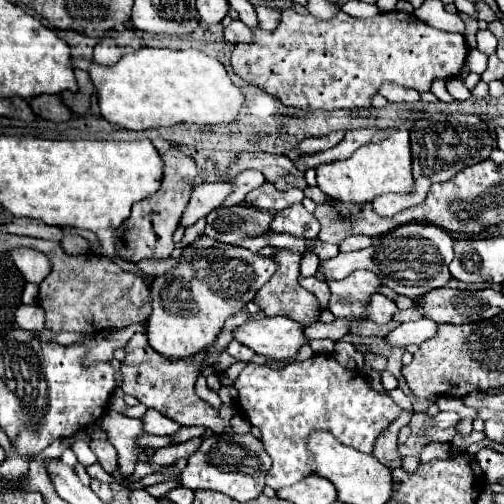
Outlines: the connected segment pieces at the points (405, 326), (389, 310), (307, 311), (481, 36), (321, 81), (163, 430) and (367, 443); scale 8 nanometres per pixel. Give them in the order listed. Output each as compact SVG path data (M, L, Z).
M417 319L417 321L411 321L411 323L401 323L397 329L393 329L385 341L391 345L391 347L405 347L405 345L421 345L423 341L431 339L433 333L437 333L437 323L431 321L431 319Z
M371 295L369 297L369 303L365 305L365 315L369 321L375 321L375 323L387 323L391 321L391 317L395 315L397 311L397 305L387 299L385 295Z
M281 251L281 255L271 255L271 259L277 263L277 271L273 273L273 277L269 279L269 283L265 283L255 296L255 302L259 308L268 317L283 316L293 319L293 321L299 321L299 323L311 323L311 321L317 321L319 319L319 303L317 299L313 297L313 293L305 291L301 285L299 285L299 263L301 263L301 257L303 255L289 255L289 251Z
M479 29L477 31L477 49L485 55L493 55L497 49L497 39L489 29Z
M293 9L281 11L281 21L275 31L263 31L259 27L253 31L253 43L237 43L231 55L233 71L247 83L261 87L263 91L279 97L285 105L297 109L353 109L369 107L371 97L379 91L381 81L391 81L403 87L413 87L417 91L429 91L431 83L441 77L455 77L465 63L467 43L461 33L449 33L435 29L415 15L403 11L379 13L371 19L355 19L339 11L335 17L323 21L313 15L299 15Z
M149 409L143 417L143 425L145 425L145 431L149 431L151 435L175 435L181 425L163 417L159 411L155 409Z
M313 355L307 361L279 369L247 363L233 387L239 391L239 411L261 431L263 447L273 461L267 485L275 491L311 473L309 455L299 455L299 445L313 429L325 429L341 443L371 453L375 437L401 413L401 407L387 393L375 391L357 369L339 365L333 355Z

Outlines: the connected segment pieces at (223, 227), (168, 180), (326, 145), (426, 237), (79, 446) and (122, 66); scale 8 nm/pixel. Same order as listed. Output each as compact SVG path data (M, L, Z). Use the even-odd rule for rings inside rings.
M245 203L235 207L221 207L207 215L205 235L235 245L235 241L259 237L261 231L269 231L269 223L273 215L269 211L261 211L249 207Z
M173 147L165 153L161 153L161 159L163 159L163 181L161 181L159 191L155 191L151 197L139 201L139 203L135 203L131 209L131 217L127 217L123 221L123 225L113 231L117 255L125 261L137 263L139 259L147 259L147 257L165 259L175 249L173 233L179 227L181 215L189 203L189 195L195 187L197 165L195 165L193 157L181 147Z
M333 131L333 133L323 135L323 137L309 137L309 139L301 141L297 145L297 149L299 149L299 153L309 153L309 155L319 153L319 151L327 151L333 145L337 145L343 139L343 135L345 135L343 131Z
M423 223L423 237L417 235L417 231L405 227L403 231L385 233L373 239L373 245L367 249L359 249L353 253L339 253L335 259L327 261L323 265L323 273L327 279L345 279L355 269L367 269L373 271L383 285L391 287L395 293L407 295L411 299L417 299L419 295L435 289L445 287L451 279L449 263L453 261L453 239L447 231L441 227Z
M77 439L77 441L71 445L71 449L73 449L73 453L77 455L79 463L83 463L85 467L87 467L87 465L93 465L93 463L97 463L96 455L93 453L93 451L91 451L91 447L89 447L89 443L87 443L87 441L81 441L81 439Z
M141 47L137 51L125 53L117 65L101 67L91 63L89 77L97 89L97 101L101 115L121 127L121 129L151 129L151 127L171 127L177 123L195 123L195 125L213 125L235 121L243 105L243 93L235 87L225 71L225 67L201 53L199 49L167 49L167 47Z

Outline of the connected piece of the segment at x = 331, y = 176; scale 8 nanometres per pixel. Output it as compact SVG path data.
M395 129L391 137L379 143L367 143L359 147L349 159L325 163L315 171L317 171L317 185L325 195L349 203L373 201L375 197L385 193L407 193L413 187L409 133L407 129Z

